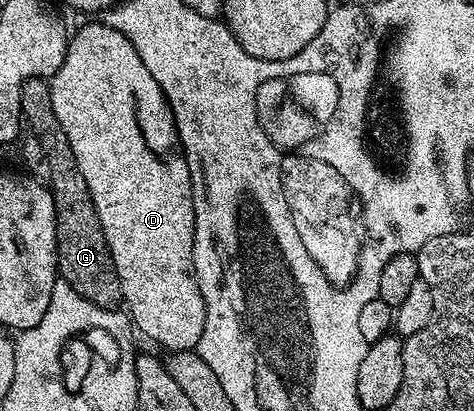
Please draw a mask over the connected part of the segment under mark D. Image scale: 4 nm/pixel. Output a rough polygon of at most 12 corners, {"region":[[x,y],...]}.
{"region":[[105,22],[52,110],[133,327],[197,349],[194,199],[174,112]]}

